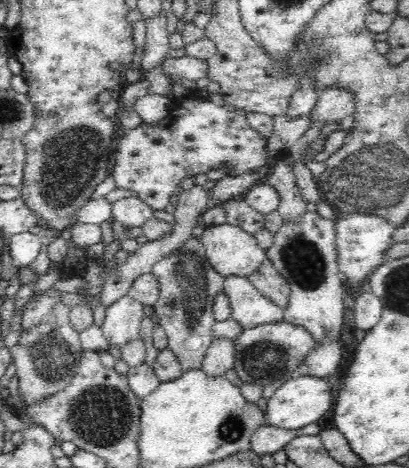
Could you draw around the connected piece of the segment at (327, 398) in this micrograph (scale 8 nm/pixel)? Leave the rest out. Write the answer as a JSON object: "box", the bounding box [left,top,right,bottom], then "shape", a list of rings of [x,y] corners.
{"box":[266,375,336,430],"shape":[[[293,375],[268,399],[266,423],[281,430],[298,430],[309,423],[315,423],[331,409],[331,404],[335,403],[335,393],[336,388],[331,383],[308,375]]]}

